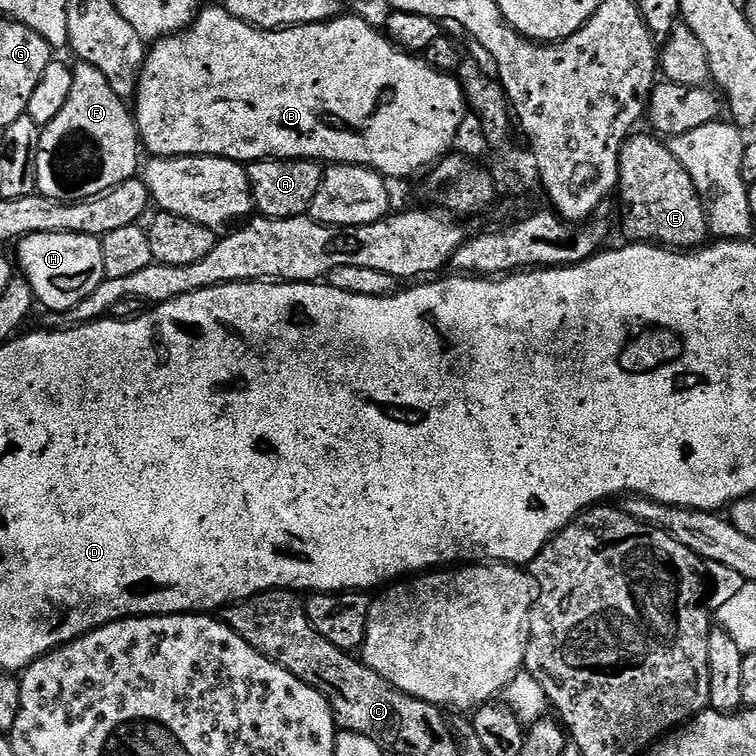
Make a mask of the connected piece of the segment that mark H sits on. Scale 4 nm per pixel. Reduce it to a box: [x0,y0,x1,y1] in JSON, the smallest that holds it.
[15,234,106,313]

